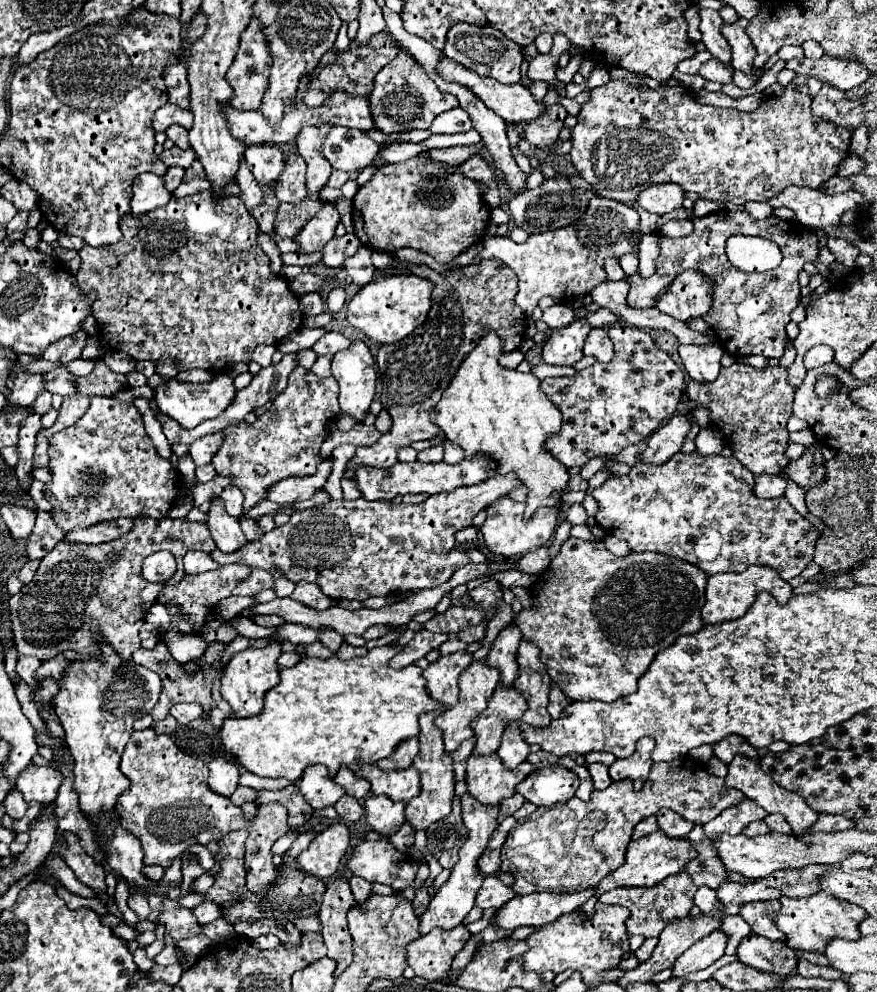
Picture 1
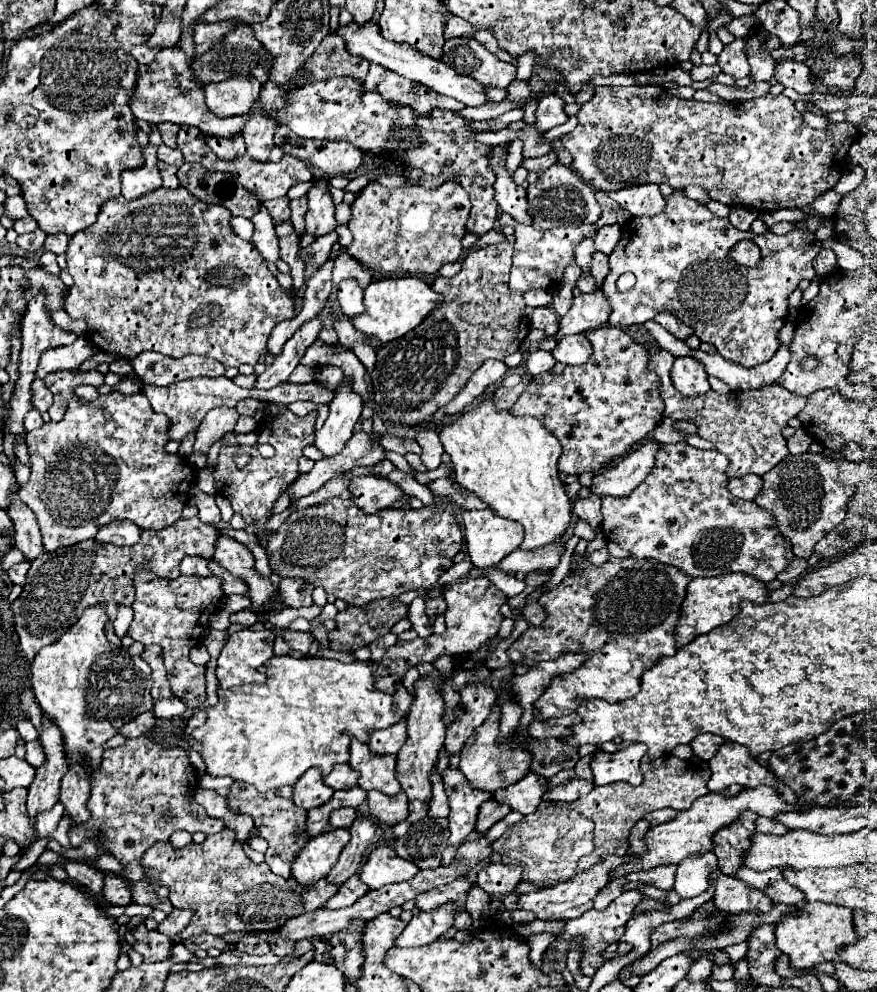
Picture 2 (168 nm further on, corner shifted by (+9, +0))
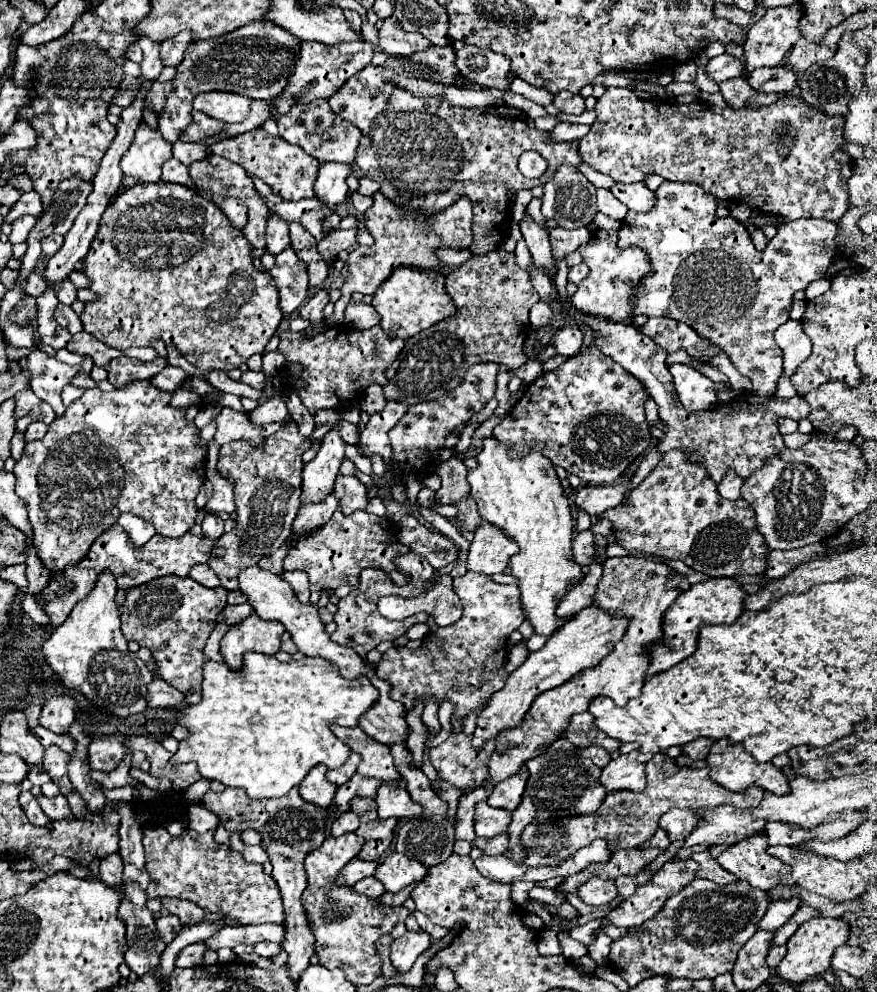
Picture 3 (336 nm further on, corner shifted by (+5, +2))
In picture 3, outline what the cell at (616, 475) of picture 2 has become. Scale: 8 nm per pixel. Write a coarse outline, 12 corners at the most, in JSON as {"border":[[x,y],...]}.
{"border":[[628,481],[586,485],[572,501],[590,517],[622,505]]}

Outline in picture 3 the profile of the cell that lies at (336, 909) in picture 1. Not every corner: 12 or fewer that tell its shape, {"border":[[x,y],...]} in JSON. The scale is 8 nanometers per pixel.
{"border":[[354,797],[358,857],[378,861],[392,843],[398,819],[380,819],[376,801]]}

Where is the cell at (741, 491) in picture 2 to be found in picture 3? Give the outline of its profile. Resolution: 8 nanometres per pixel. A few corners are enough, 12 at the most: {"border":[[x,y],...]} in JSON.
{"border":[[728,473],[718,491],[724,499],[740,499],[742,479],[736,473]]}

